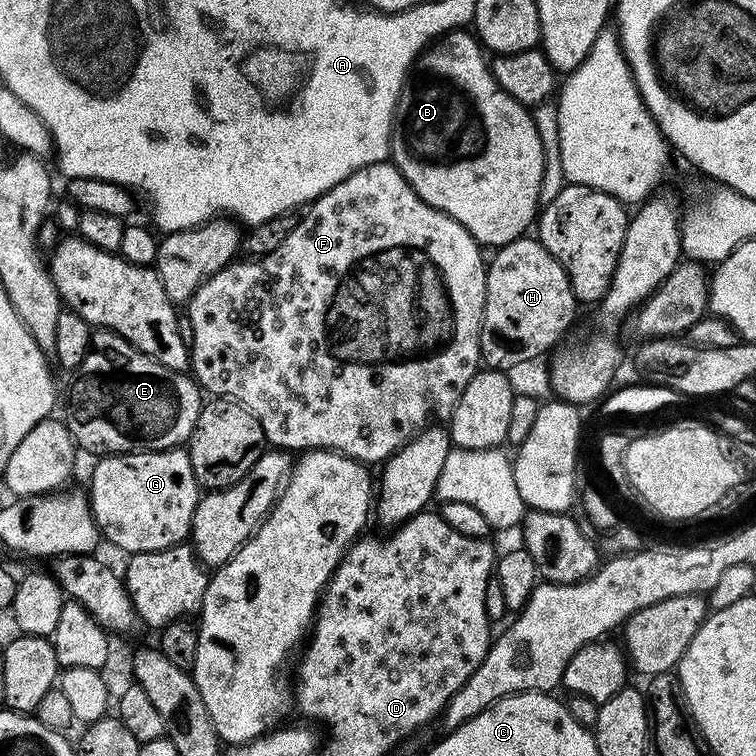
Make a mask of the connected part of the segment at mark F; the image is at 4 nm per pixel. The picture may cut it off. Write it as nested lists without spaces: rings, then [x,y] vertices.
[[[381,162],[360,168],[342,182],[338,182],[338,186],[334,186],[329,192],[323,192],[317,200],[313,200],[311,204],[307,205],[304,214],[304,217],[301,215],[297,219],[294,230],[290,230],[286,242],[282,242],[282,246],[278,246],[278,250],[270,250],[270,254],[259,258],[237,259],[235,262],[227,264],[222,270],[218,270],[218,274],[214,274],[206,282],[202,282],[202,286],[198,286],[198,290],[186,305],[186,314],[194,328],[194,342],[190,347],[190,372],[205,393],[210,392],[208,394],[213,397],[228,397],[229,400],[236,401],[246,411],[249,411],[261,423],[264,439],[273,449],[293,450],[292,448],[300,448],[299,450],[315,450],[326,448],[333,452],[341,452],[341,454],[349,456],[352,460],[359,460],[365,466],[373,466],[372,464],[376,463],[376,465],[379,465],[381,462],[389,460],[402,445],[407,444],[409,440],[413,440],[416,435],[424,431],[433,422],[451,421],[452,411],[456,408],[458,398],[462,398],[462,390],[466,390],[470,378],[474,378],[477,372],[481,371],[480,331],[484,325],[484,303],[486,302],[486,274],[488,273],[486,256],[480,253],[483,252],[481,245],[476,243],[472,235],[457,220],[450,218],[442,210],[431,208],[429,204],[422,202],[422,198],[418,198],[418,194],[410,186],[410,182],[406,182],[404,175],[391,162]]]

